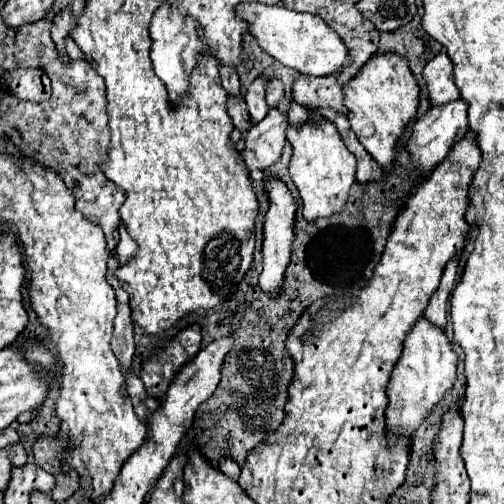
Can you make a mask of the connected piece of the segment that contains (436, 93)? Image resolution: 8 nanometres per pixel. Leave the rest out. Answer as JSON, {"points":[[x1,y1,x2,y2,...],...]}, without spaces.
{"points":[[445,51,435,55,425,65,423,77,427,81,431,107,439,107,439,105,445,105,445,103,459,99,459,89,453,83,453,63]]}

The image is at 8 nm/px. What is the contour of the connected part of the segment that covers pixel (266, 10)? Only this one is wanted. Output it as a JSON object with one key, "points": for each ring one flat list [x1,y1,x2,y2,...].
{"points":[[243,3,237,5,237,15,241,21,247,23,249,33,257,39,259,45,263,45,265,53,269,53,281,65,293,67,303,75,323,77,339,73,341,67,349,63,349,53,341,37,337,37,337,33,333,33,333,29,325,25,325,21,321,21,311,13,297,13,281,5]]}

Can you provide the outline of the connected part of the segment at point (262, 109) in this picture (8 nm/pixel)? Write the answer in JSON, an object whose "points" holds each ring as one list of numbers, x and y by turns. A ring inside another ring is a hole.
{"points":[[257,77,257,79,247,87,247,93,245,93,247,111,249,111,249,115,251,115,251,123,253,123,253,125,259,123,259,121,267,115,267,111,269,111,267,103,265,103,265,83,267,83,267,79]]}

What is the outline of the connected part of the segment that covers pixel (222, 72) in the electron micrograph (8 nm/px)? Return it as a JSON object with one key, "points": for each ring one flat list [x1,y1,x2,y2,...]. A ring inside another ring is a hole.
{"points":[[219,65,219,79,221,79,223,89,225,89,229,95,239,95,239,77,237,77,237,73,235,73,233,67]]}

